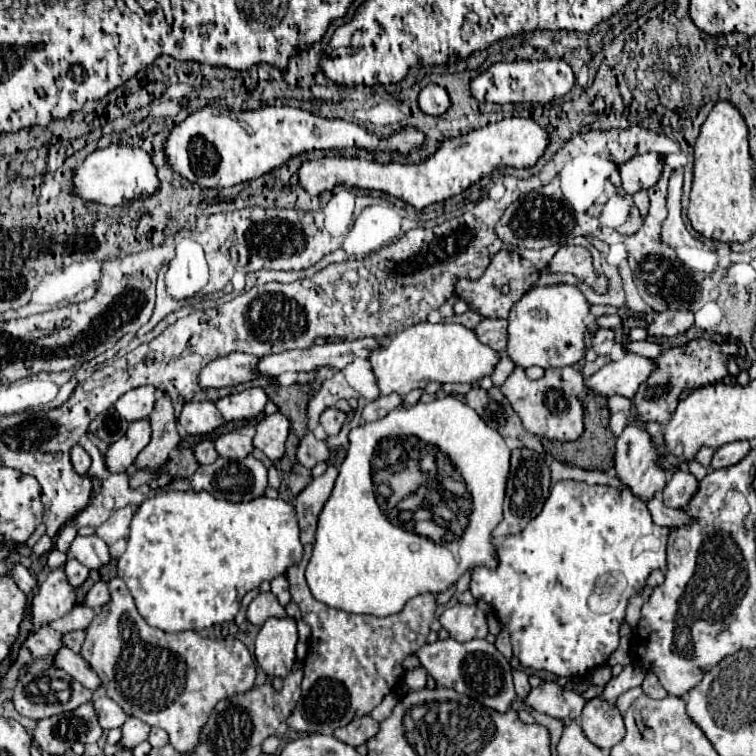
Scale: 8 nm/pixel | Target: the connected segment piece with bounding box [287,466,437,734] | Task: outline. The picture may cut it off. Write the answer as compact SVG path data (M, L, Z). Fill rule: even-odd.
M329 466L323 476L313 478L311 484L301 494L297 494L295 510L299 512L297 520L301 528L301 542L305 546L305 554L297 566L291 566L287 570L293 602L301 608L303 622L311 628L309 648L303 660L303 694L287 724L297 732L307 734L333 734L333 730L347 726L353 718L367 716L377 704L381 704L381 700L389 692L393 692L397 684L403 680L403 660L409 654L415 654L425 644L429 624L435 618L437 610L433 594L415 596L407 602L403 612L387 618L347 614L337 608L327 608L323 602L317 602L313 598L305 582L305 566L309 562L315 542L317 516L331 496L335 478L337 468Z

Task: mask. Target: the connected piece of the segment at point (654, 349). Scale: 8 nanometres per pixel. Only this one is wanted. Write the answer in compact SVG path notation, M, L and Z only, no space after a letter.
M635 342L635 344L629 344L629 348L631 348L635 354L647 356L647 358L655 358L657 354L663 352L661 344L655 344L655 342Z

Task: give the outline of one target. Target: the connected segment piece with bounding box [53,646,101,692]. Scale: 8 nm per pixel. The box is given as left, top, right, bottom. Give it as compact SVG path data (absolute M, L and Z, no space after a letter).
M63 646L59 650L59 654L55 656L53 666L55 668L63 668L67 674L71 674L77 682L81 682L85 688L89 688L93 692L101 686L101 680L95 674L95 670L79 654L73 654L67 646Z

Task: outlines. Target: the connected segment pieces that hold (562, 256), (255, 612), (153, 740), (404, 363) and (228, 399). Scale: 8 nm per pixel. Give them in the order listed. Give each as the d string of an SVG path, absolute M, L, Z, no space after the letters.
M563 246L551 262L553 272L571 272L593 286L597 292L605 292L607 280L591 270L591 254L581 246Z
M261 592L247 608L247 620L255 626L263 626L269 618L285 618L285 608L271 592Z
M151 728L149 744L151 744L153 748L161 748L161 746L169 744L169 736L167 736L167 734L165 734L165 730L161 730L161 728Z
M415 324L399 334L391 334L385 338L387 346L371 352L371 366L379 382L381 394L397 392L401 396L409 394L415 388L425 388L429 382L479 382L483 376L491 376L497 362L499 352L479 342L471 328L463 324Z
M247 388L243 392L223 396L217 400L217 410L223 414L227 422L231 420L249 420L259 416L265 410L269 396L263 388Z

